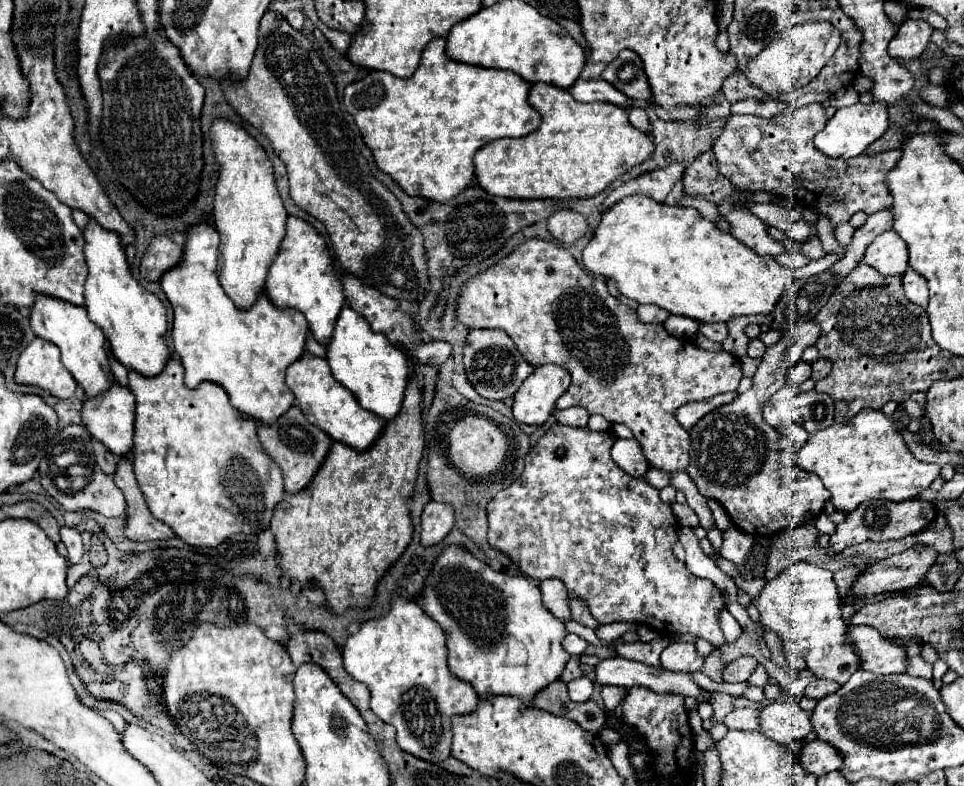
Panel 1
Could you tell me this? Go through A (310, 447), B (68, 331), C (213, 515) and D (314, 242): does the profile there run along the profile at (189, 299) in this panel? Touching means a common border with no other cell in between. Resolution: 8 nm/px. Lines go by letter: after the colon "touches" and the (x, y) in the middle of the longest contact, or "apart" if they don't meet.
A: touches (276, 419)
B: apart
C: touches (217, 384)
D: touches (289, 309)

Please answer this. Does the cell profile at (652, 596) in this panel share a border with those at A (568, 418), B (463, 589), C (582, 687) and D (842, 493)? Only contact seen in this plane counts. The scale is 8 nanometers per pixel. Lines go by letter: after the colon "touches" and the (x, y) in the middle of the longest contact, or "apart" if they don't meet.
A: touches (569, 425)
B: touches (529, 577)
C: apart
D: apart

